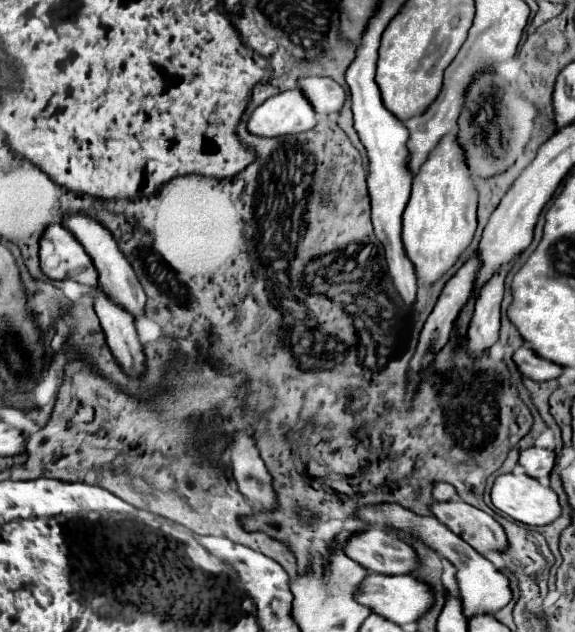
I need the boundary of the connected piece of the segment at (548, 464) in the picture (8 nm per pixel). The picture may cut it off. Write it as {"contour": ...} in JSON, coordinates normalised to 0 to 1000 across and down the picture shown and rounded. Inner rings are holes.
{"contour":[[[918,707],[904,717],[904,736],[911,739],[911,745],[929,755],[929,758],[950,758],[957,752],[957,745],[963,742],[963,729],[967,720],[957,710],[943,710],[943,707]]]}

